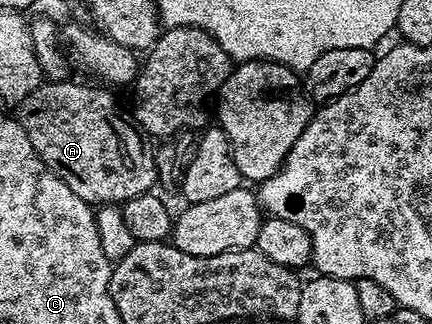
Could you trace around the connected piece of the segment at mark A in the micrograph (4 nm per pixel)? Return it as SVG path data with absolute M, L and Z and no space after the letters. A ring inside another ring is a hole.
M51 79L38 85L24 101L18 102L17 120L23 126L25 135L29 135L29 143L33 143L33 151L54 171L59 178L81 195L92 207L114 206L150 193L156 188L155 154L143 142L144 134L139 125L130 116L123 114L121 106L115 102L110 88L95 85L78 85L72 79Z

